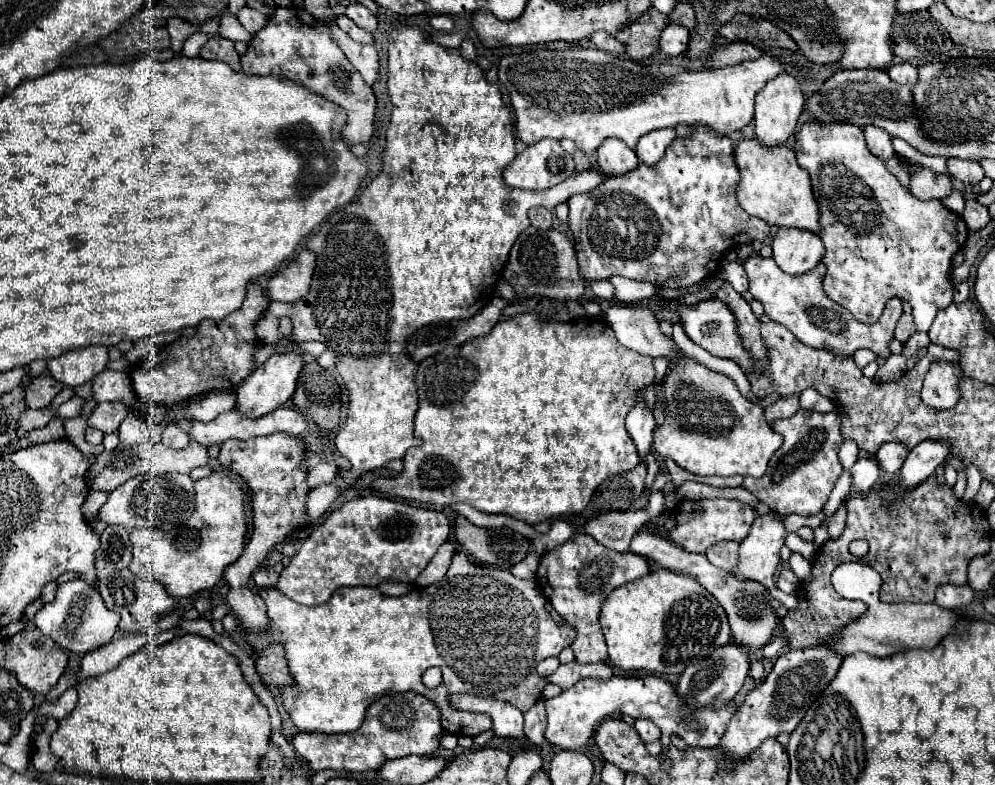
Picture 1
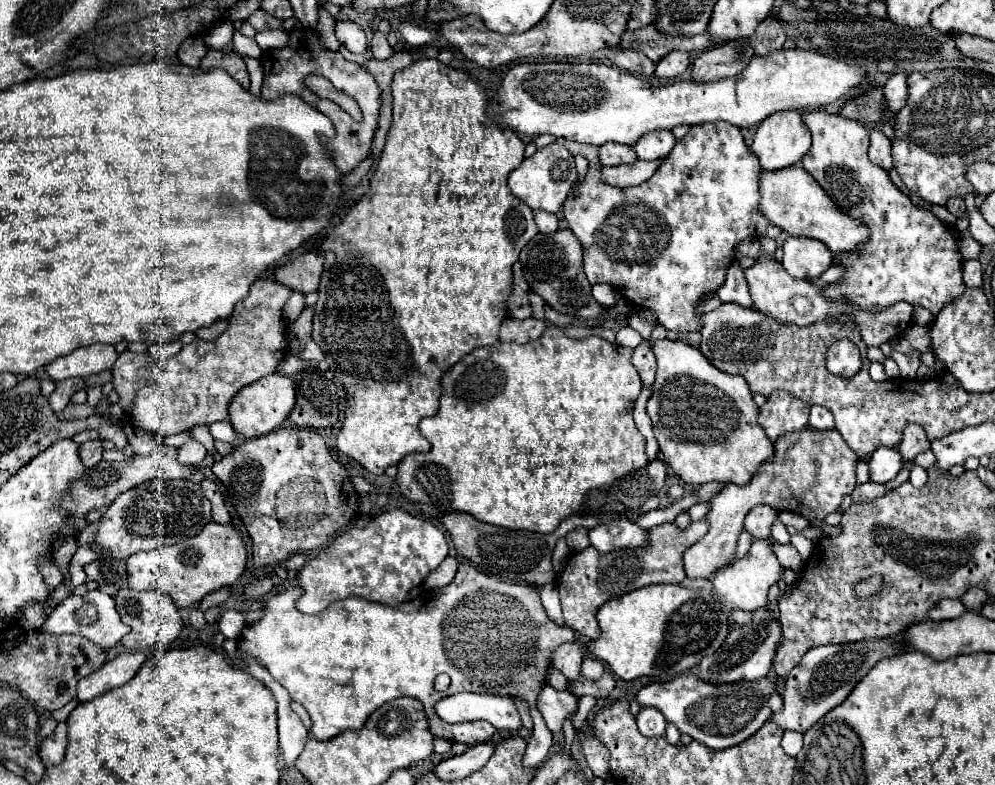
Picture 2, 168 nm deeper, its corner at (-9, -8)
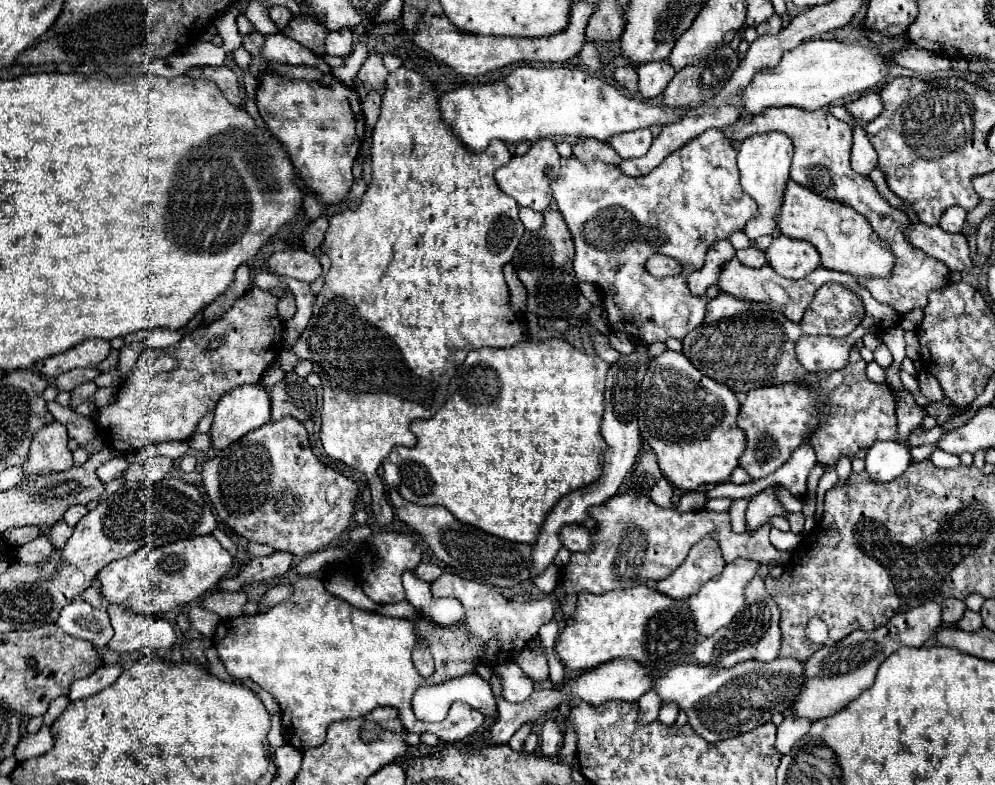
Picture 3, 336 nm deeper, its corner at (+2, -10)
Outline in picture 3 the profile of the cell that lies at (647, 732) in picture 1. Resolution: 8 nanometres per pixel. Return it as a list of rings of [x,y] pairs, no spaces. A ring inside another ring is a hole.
[[[646,692],[640,700],[638,700],[638,724],[640,726],[648,726],[656,720],[660,710],[660,698],[656,696],[656,692]]]

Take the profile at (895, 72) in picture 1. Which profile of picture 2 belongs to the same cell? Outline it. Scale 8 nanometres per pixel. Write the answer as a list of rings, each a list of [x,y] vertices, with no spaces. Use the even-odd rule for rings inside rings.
[[[903,72],[893,74],[883,88],[883,96],[887,102],[887,110],[899,112],[907,102],[907,74],[903,74]]]

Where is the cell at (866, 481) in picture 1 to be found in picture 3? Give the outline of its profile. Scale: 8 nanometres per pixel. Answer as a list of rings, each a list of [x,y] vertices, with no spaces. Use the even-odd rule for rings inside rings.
[[[874,442],[866,452],[866,472],[874,482],[898,478],[910,464],[910,448],[900,442]]]

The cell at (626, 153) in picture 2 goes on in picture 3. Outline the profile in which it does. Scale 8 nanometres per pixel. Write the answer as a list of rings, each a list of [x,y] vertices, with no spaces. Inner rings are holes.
[[[592,138],[580,140],[572,150],[580,162],[592,162],[592,160],[600,160],[606,164],[620,164],[622,162],[620,154],[610,144],[600,142],[600,140],[592,140]]]

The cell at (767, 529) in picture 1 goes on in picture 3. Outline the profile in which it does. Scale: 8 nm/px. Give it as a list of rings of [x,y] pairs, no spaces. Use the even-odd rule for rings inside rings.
[[[734,560],[732,564],[726,564],[726,568],[720,576],[714,576],[706,584],[702,584],[698,594],[688,598],[688,606],[692,610],[698,634],[712,636],[714,632],[718,632],[720,628],[724,628],[732,622],[734,614],[744,606],[744,592],[758,570],[760,570],[760,564],[754,560]]]

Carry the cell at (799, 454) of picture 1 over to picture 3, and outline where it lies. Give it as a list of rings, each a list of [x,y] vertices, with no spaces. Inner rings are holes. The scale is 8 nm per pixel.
[[[716,534],[706,536],[690,548],[686,560],[666,578],[658,582],[662,594],[670,598],[688,598],[700,590],[700,586],[720,574],[726,562],[722,558]]]

